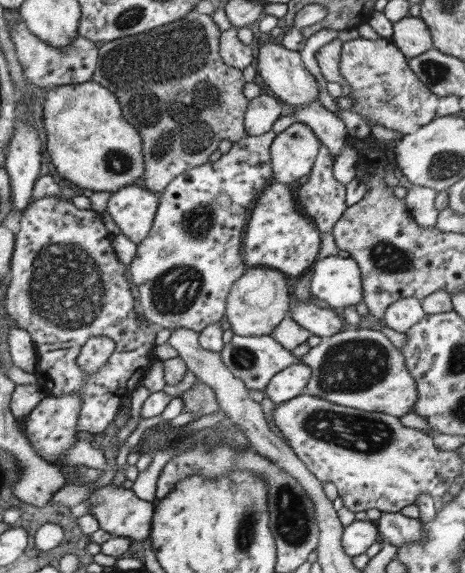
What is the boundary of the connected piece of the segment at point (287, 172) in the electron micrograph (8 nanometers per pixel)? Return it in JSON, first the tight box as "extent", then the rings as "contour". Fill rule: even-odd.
{"extent":[270,121,320,184],"contour":[[[294,121],[270,144],[272,177],[277,183],[287,184],[307,176],[320,145],[308,126]]]}

